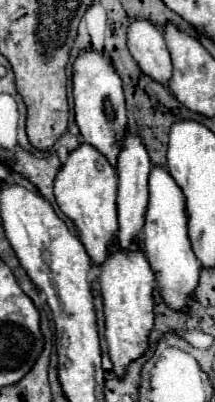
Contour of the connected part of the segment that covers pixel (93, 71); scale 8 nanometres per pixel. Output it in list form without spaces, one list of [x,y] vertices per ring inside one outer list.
[[[93,49],[79,55],[79,59],[73,63],[73,99],[75,99],[75,121],[81,131],[83,143],[97,149],[101,155],[107,157],[107,161],[113,167],[117,167],[121,141],[127,135],[129,119],[121,79],[113,71],[107,55],[101,55]]]

